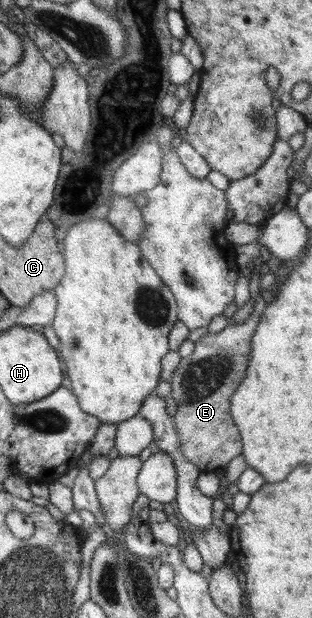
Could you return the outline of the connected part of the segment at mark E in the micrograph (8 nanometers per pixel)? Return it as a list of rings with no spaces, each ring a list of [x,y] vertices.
[[[258,295],[248,319],[242,324],[230,321],[221,332],[202,336],[195,343],[194,352],[190,356],[182,357],[173,373],[170,381],[172,391],[169,395],[176,400],[178,406],[178,411],[172,417],[181,441],[181,450],[185,458],[194,462],[202,472],[216,471],[242,454],[243,443],[231,416],[230,400],[246,375],[250,341],[264,307],[266,301]]]

